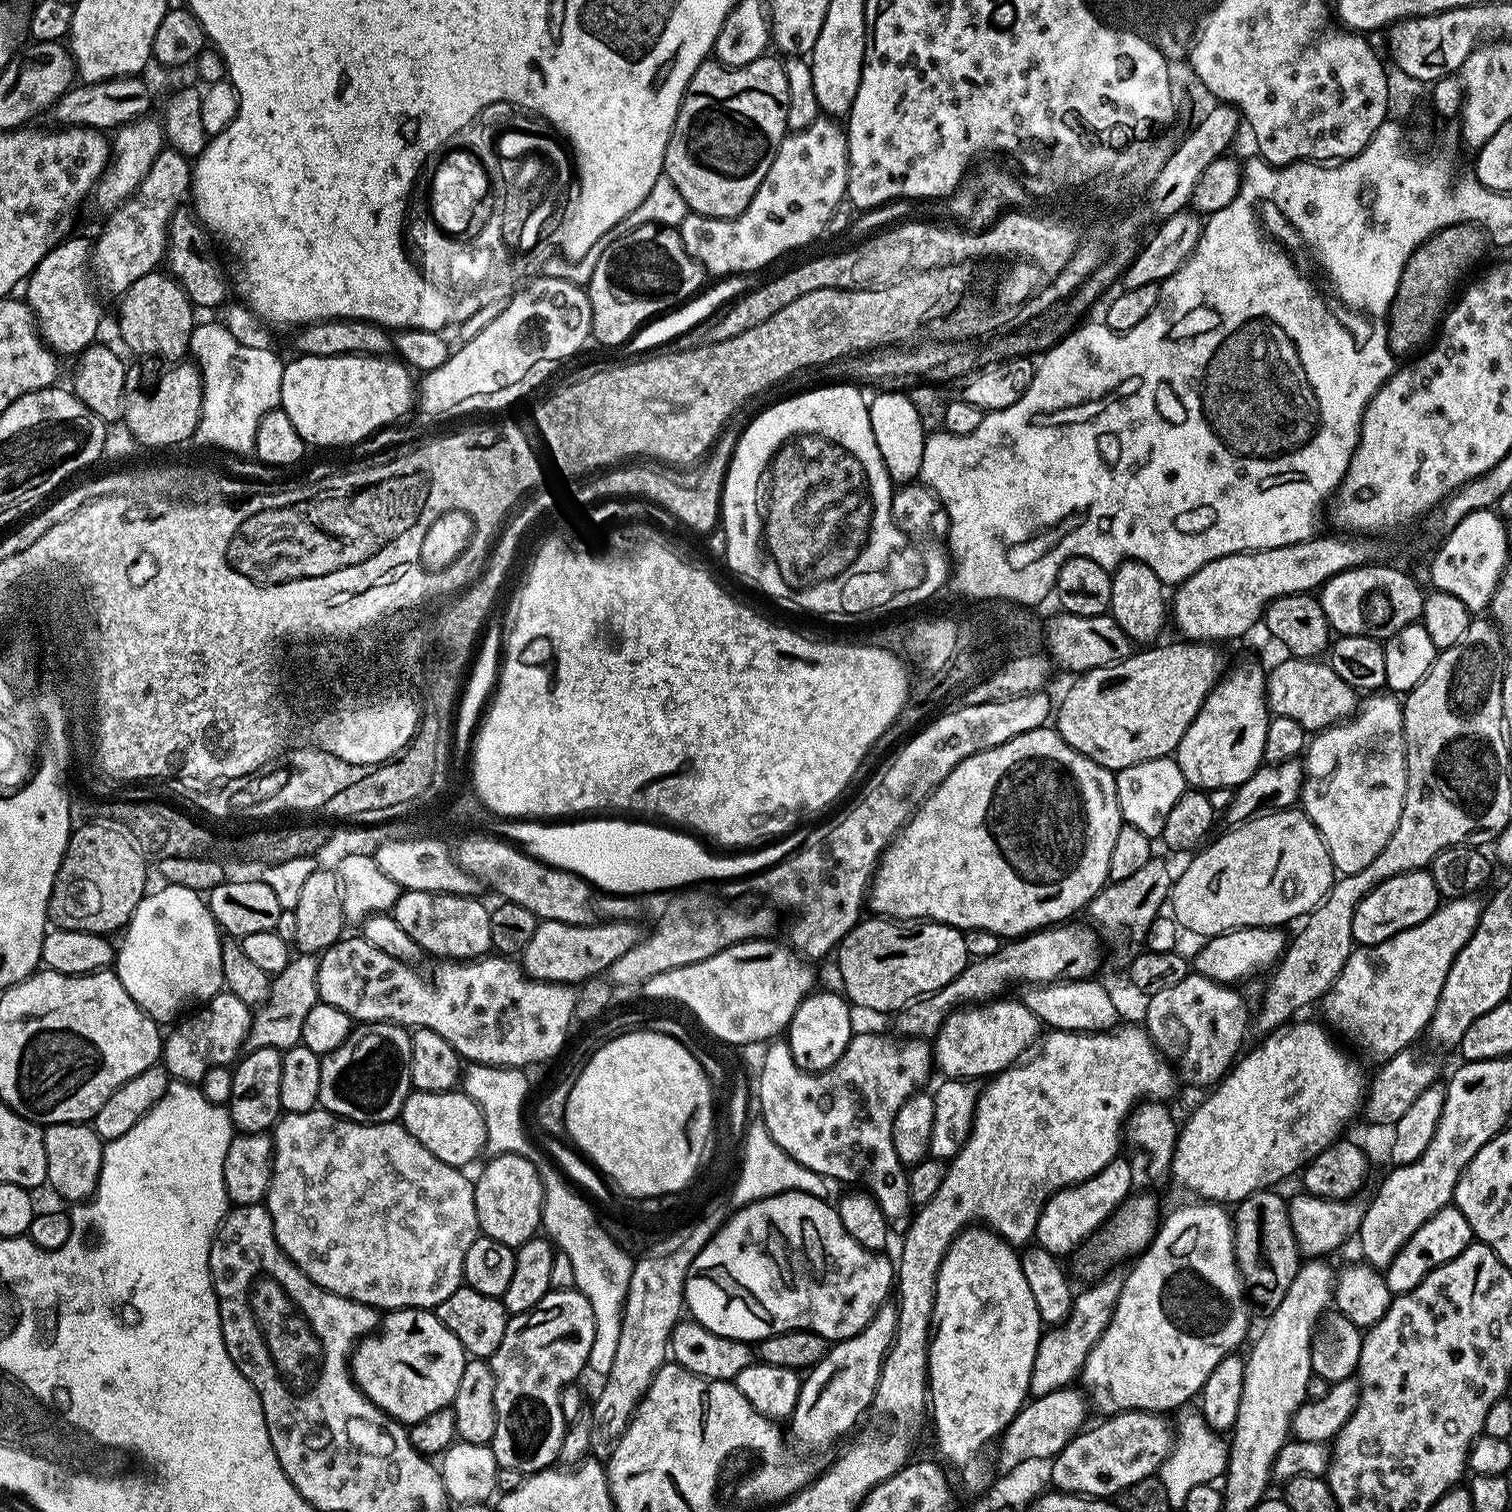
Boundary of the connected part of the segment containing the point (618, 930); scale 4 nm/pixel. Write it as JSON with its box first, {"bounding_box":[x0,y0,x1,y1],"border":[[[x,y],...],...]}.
{"bounding_box":[522,920,642,986],"border":[[[553,920],[537,923],[534,938],[530,938],[522,953],[524,971],[534,980],[550,980],[553,984],[573,986],[607,973],[611,964],[618,962],[626,950],[642,939],[642,932],[632,922],[600,923],[604,924],[563,924]]]}

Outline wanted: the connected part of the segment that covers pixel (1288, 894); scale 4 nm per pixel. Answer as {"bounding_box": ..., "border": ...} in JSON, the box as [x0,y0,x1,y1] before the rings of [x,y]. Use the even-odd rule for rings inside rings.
{"bounding_box":[1170,810,1334,938],"border":[[[1268,810],[1227,830],[1229,832],[1220,837],[1217,835],[1211,843],[1201,847],[1185,866],[1184,873],[1175,877],[1170,893],[1170,912],[1185,933],[1193,932],[1199,938],[1207,938],[1236,928],[1285,926],[1291,920],[1307,917],[1328,895],[1334,883],[1330,850],[1314,822],[1303,811]]]}

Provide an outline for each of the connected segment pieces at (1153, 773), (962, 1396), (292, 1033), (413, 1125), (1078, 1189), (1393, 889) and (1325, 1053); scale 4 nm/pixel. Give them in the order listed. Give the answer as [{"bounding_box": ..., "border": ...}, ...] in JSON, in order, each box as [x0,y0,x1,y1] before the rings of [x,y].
[{"bounding_box":[1115,758,1186,838],"border":[[[1172,758],[1147,760],[1115,773],[1116,797],[1123,823],[1142,830],[1149,838],[1160,838],[1164,835],[1166,814],[1174,810],[1174,802],[1186,790],[1184,772]]]},{"bounding_box":[928,1226,1042,1494],"border":[[[973,1226],[964,1229],[956,1240],[948,1248],[948,1252],[942,1258],[942,1266],[938,1270],[936,1279],[936,1301],[932,1311],[932,1326],[928,1342],[928,1386],[930,1389],[930,1420],[936,1423],[936,1448],[956,1467],[964,1488],[971,1494],[981,1494],[987,1491],[994,1479],[994,1468],[988,1465],[984,1457],[984,1451],[995,1445],[1003,1436],[1004,1431],[1010,1426],[1010,1422],[1020,1413],[1030,1396],[1032,1377],[1036,1366],[1038,1354],[1038,1342],[1042,1335],[1042,1321],[1038,1306],[1034,1300],[1034,1294],[1030,1292],[1030,1286],[1026,1282],[1026,1274],[1022,1274],[1020,1265],[1021,1253],[1013,1245],[1009,1244],[1004,1237],[999,1236],[987,1226]]]},{"bounding_box":[246,954,320,1049],"border":[[[312,954],[293,955],[291,962],[277,976],[272,977],[272,989],[265,1004],[255,1009],[252,1025],[246,1041],[249,1049],[253,1048],[293,1048],[301,1043],[302,1022],[306,1022],[306,1014],[310,1014],[320,999],[316,979],[318,978],[319,959]]]},{"bounding_box":[400,1089,487,1168],"border":[[[413,1089],[403,1103],[400,1123],[418,1142],[447,1165],[464,1168],[487,1147],[485,1120],[481,1110],[462,1090],[430,1092]]]},{"bounding_box":[1034,1158,1132,1258],"border":[[[1123,1158],[1112,1160],[1098,1174],[1086,1178],[1080,1184],[1071,1184],[1058,1190],[1048,1199],[1034,1237],[1035,1243],[1057,1258],[1065,1258],[1084,1239],[1095,1237],[1096,1233],[1108,1223],[1113,1212],[1128,1199],[1132,1188],[1132,1168]]]},{"bounding_box":[1352,871,1442,946],"border":[[[1431,871],[1403,872],[1394,878],[1386,878],[1386,882],[1370,890],[1370,894],[1358,902],[1354,910],[1352,939],[1360,946],[1386,942],[1394,934],[1410,926],[1418,926],[1418,922],[1426,922],[1426,918],[1430,918],[1441,903],[1442,897],[1438,886],[1434,886]]]},{"bounding_box":[1171,1023,1366,1206],"border":[[[1323,1023],[1320,1024],[1296,1024],[1285,1026],[1279,1029],[1278,1034],[1267,1037],[1265,1044],[1257,1046],[1253,1052],[1245,1051],[1243,1055],[1235,1061],[1234,1067],[1211,1089],[1212,1092],[1196,1109],[1192,1112],[1192,1117],[1188,1121],[1183,1121],[1176,1138],[1176,1149],[1172,1159],[1171,1175],[1177,1176],[1186,1187],[1192,1192],[1197,1192],[1199,1199],[1204,1202],[1223,1202],[1228,1206],[1235,1206],[1240,1201],[1245,1200],[1250,1194],[1261,1190],[1271,1189],[1276,1186],[1279,1180],[1284,1180],[1287,1176],[1292,1176],[1301,1171],[1318,1154],[1322,1154],[1327,1148],[1341,1139],[1344,1127],[1351,1122],[1361,1111],[1366,1099],[1366,1076],[1360,1069],[1360,1064],[1356,1060],[1351,1060],[1338,1045],[1332,1041],[1333,1033],[1329,1031]]]}]

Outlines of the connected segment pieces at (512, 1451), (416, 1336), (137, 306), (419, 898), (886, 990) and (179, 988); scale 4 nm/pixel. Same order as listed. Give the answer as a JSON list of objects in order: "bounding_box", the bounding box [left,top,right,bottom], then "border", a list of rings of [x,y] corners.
[{"bounding_box":[490,1290,594,1474],"border":[[[550,1290],[530,1311],[509,1319],[502,1346],[498,1346],[496,1353],[490,1357],[496,1383],[496,1425],[490,1447],[499,1467],[531,1474],[557,1463],[559,1446],[566,1429],[560,1395],[564,1386],[573,1383],[580,1371],[585,1371],[590,1346],[594,1346],[594,1310],[590,1310],[590,1302],[586,1302],[582,1293],[575,1290]]]},{"bounding_box":[350,1308,466,1426],"border":[[[398,1308],[389,1311],[380,1321],[380,1327],[371,1336],[365,1336],[353,1347],[350,1357],[350,1371],[356,1385],[364,1392],[364,1397],[374,1406],[378,1406],[393,1420],[405,1426],[416,1424],[426,1414],[451,1405],[458,1390],[458,1381],[462,1379],[462,1370],[466,1353],[463,1346],[442,1326],[435,1311],[427,1308]]]},{"bounding_box":[119,271,194,362],"border":[[[167,271],[142,274],[134,286],[119,297],[120,340],[136,356],[161,356],[164,362],[180,362],[189,355],[188,343],[194,327],[194,305],[188,291]]]},{"bounding_box":[390,891,492,960],"border":[[[401,891],[390,914],[414,938],[421,953],[440,958],[474,960],[492,952],[490,908],[476,896],[455,896],[445,892]]]},{"bounding_box":[835,919,970,1014],"border":[[[861,919],[852,927],[835,953],[840,980],[844,983],[843,995],[857,1009],[895,1014],[912,1001],[931,996],[946,986],[970,962],[961,929],[934,920],[871,919]]]},{"bounding_box":[114,883,224,1022],"border":[[[165,883],[163,887],[157,892],[149,891],[144,899],[138,902],[134,914],[123,929],[124,941],[121,942],[120,948],[118,944],[118,951],[114,956],[114,971],[122,986],[126,986],[126,994],[130,994],[136,1005],[157,1022],[172,1019],[175,1021],[185,1010],[203,1004],[224,988],[224,944],[222,939],[220,940],[222,932],[216,926],[216,919],[213,918],[205,897],[194,890],[186,890],[186,886]]]}]

